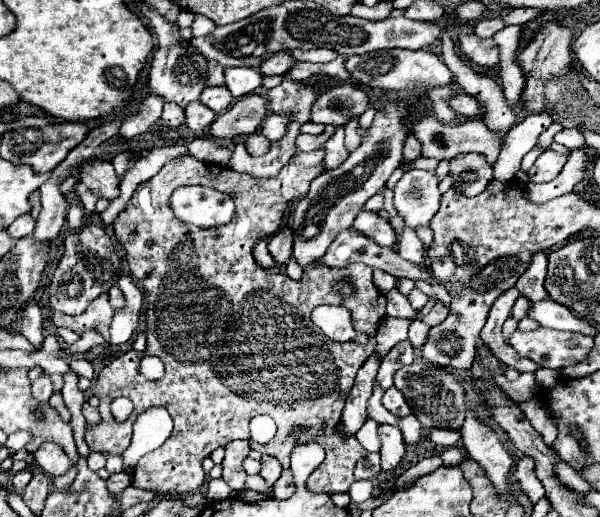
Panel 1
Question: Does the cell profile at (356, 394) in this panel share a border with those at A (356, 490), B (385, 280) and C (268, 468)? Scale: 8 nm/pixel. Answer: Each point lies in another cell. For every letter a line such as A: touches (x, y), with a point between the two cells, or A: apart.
A: apart
B: apart
C: apart

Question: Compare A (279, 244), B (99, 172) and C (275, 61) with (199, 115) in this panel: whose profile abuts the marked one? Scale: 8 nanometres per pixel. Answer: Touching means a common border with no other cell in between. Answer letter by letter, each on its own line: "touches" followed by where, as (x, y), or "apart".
A: apart
B: apart
C: apart

